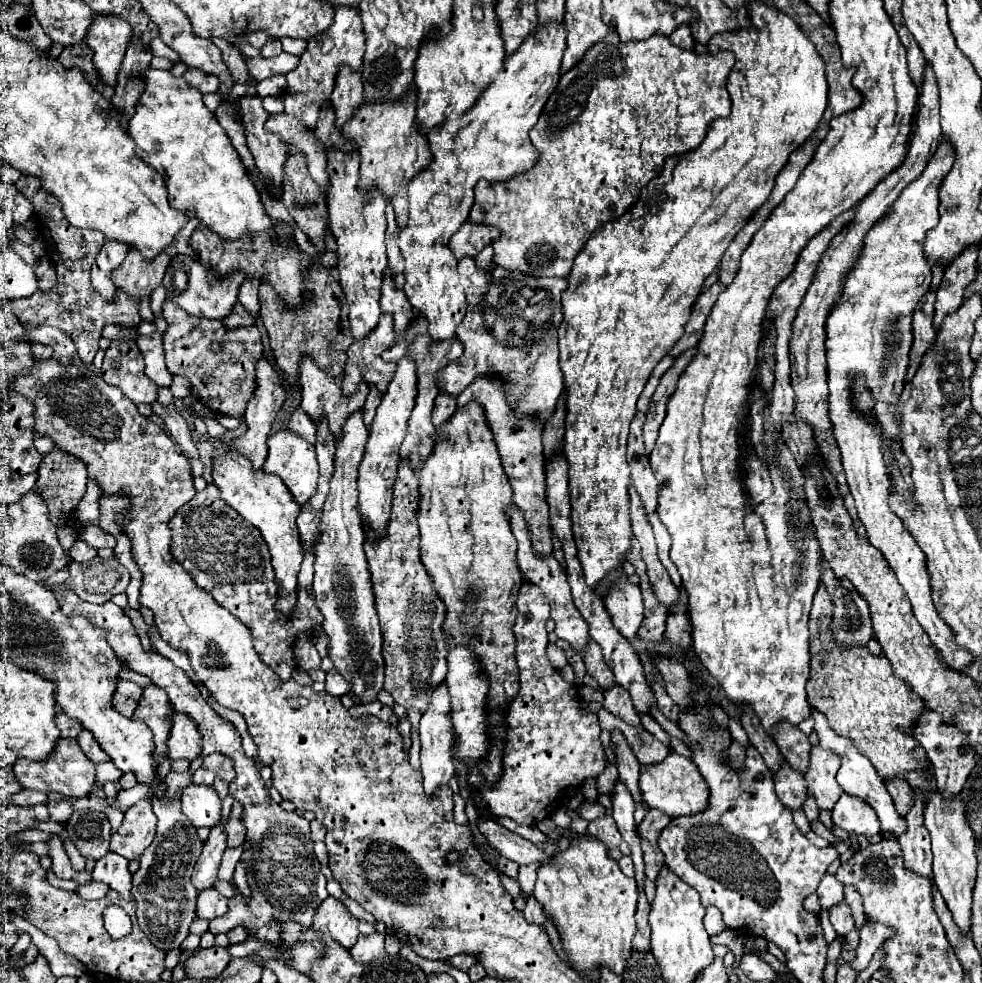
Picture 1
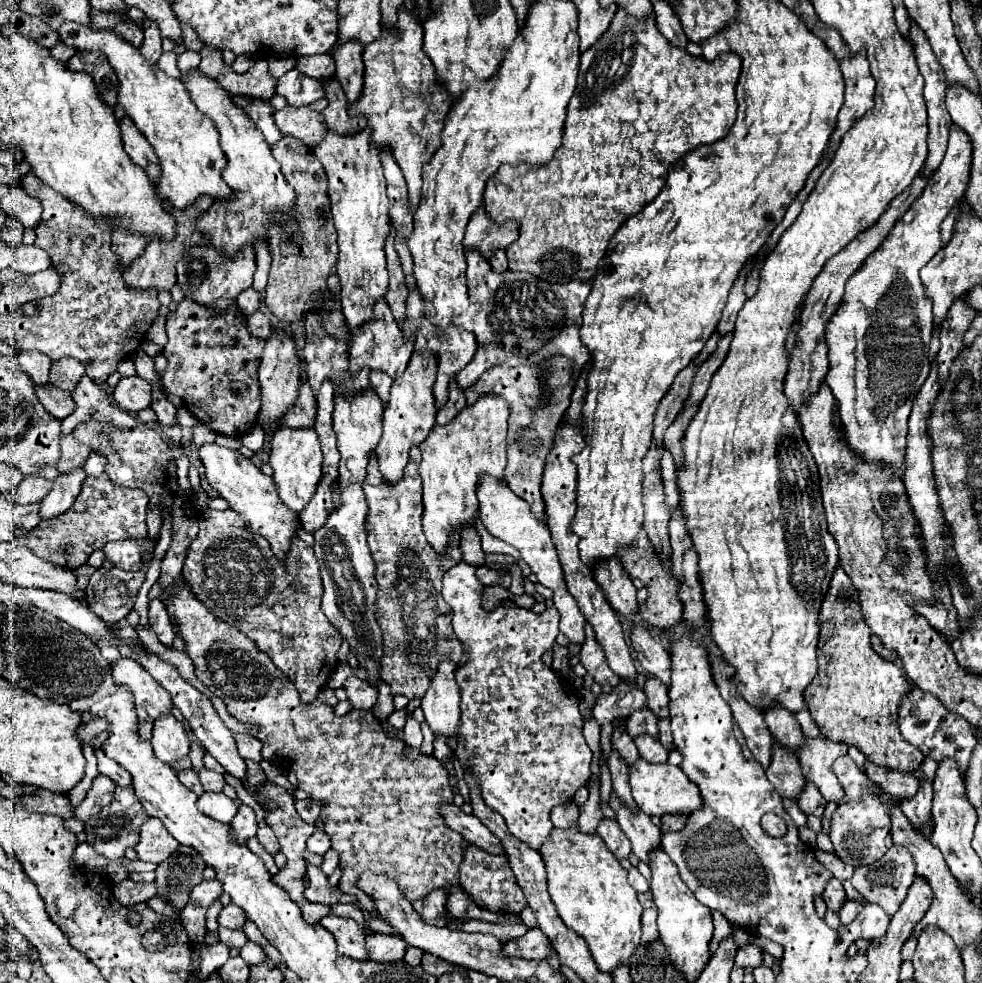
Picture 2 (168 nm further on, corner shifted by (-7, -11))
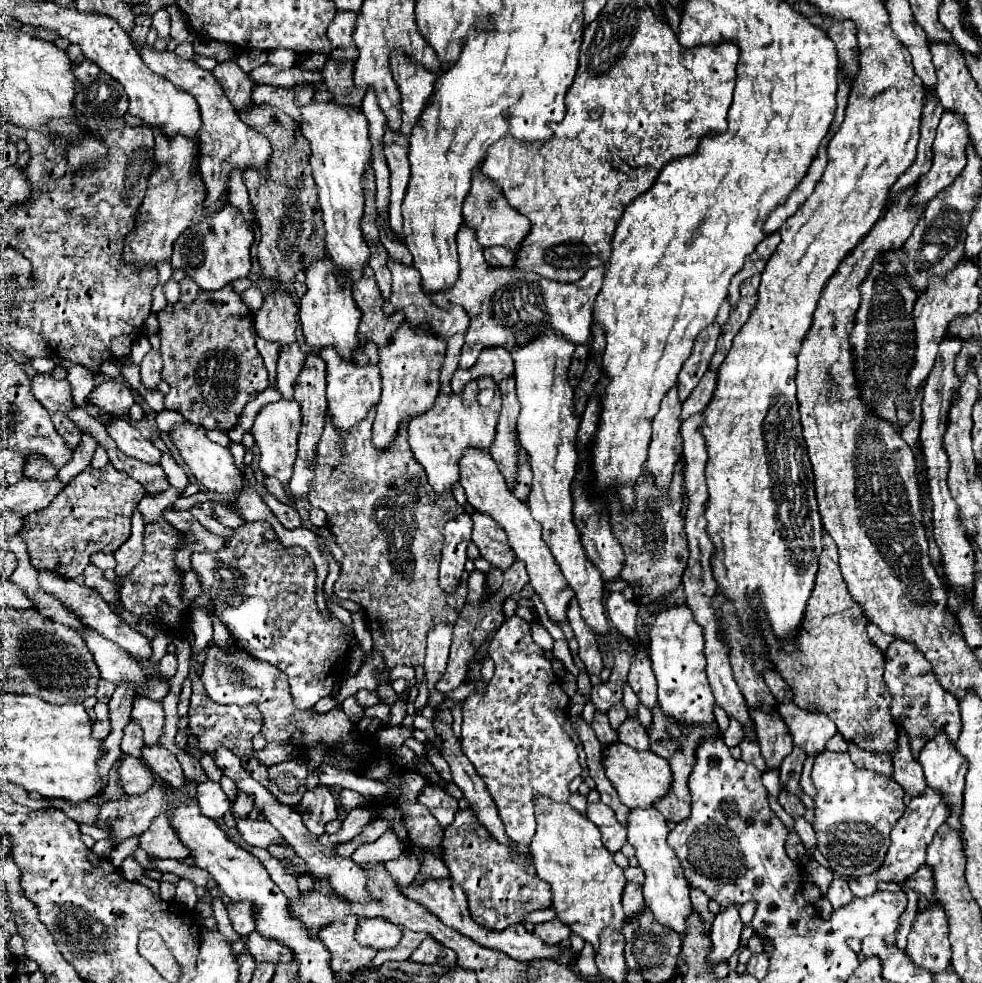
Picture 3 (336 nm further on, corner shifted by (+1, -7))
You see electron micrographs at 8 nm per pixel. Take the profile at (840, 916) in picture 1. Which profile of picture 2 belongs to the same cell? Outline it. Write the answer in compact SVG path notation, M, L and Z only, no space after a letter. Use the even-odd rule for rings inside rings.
M845 900L845 904L843 904L841 910L839 910L841 924L843 924L843 926L845 926L845 924L851 924L861 910L863 910L863 904L859 904L859 902L855 902L855 900Z

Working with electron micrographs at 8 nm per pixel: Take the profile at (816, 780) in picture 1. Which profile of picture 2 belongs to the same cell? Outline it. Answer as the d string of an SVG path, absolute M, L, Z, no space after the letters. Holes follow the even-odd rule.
M819 734L815 738L805 736L803 748L799 748L799 762L803 768L803 776L811 780L825 800L841 800L843 788L837 776L831 772L831 764L847 754L847 744L827 740L827 736Z

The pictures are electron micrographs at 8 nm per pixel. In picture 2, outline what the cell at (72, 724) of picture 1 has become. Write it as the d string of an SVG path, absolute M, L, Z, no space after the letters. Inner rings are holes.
M93 720L79 728L79 738L81 738L81 742L89 742L95 748L101 748L103 740L107 738L107 732L109 732L107 720Z

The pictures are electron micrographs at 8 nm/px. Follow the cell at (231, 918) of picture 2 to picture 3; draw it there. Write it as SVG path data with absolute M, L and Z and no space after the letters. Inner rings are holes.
M229 904L227 914L229 914L229 920L231 920L231 926L241 936L247 936L247 934L251 934L255 930L251 904Z

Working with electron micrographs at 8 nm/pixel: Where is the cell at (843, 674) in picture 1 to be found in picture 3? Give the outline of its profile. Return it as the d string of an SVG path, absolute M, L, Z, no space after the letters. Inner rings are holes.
M825 532L823 552L819 558L819 572L815 580L815 592L811 592L811 600L807 602L807 620L803 622L803 632L799 636L799 652L795 654L779 652L779 648L775 648L775 640L771 640L771 660L775 660L775 670L789 684L793 692L793 702L799 708L829 716L847 742L857 744L859 748L867 752L895 754L899 732L897 732L897 724L891 720L891 714L889 714L891 694L887 692L887 686L883 684L885 656L877 646L871 644L871 640L867 638L865 626L867 626L867 618L863 616L859 604L855 604L855 600L851 598L847 584L841 576L835 542Z

